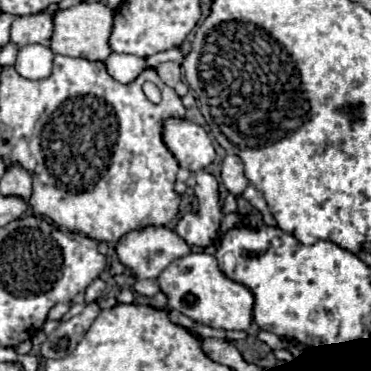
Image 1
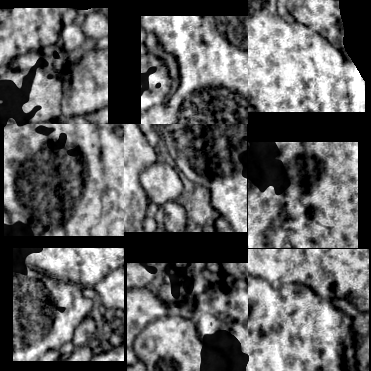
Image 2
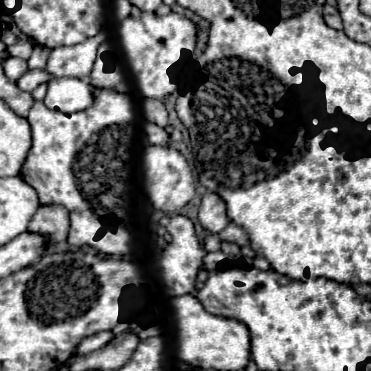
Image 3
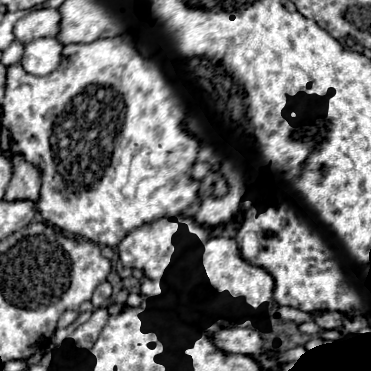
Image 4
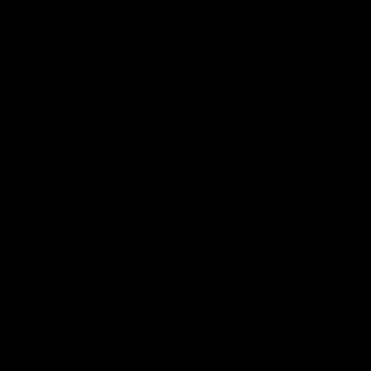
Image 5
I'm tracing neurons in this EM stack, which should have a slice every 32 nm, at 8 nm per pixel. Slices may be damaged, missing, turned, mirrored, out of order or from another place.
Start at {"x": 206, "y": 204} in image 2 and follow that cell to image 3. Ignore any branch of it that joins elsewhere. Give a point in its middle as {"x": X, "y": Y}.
{"x": 213, "y": 215}

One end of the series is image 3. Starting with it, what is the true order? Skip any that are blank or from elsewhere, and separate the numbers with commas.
3, 1, 4, 2

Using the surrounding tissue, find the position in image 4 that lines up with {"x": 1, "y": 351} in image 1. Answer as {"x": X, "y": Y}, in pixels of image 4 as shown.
{"x": 12, "y": 364}

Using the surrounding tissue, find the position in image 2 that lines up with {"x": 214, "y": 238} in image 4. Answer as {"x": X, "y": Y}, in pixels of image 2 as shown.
{"x": 173, "y": 318}

